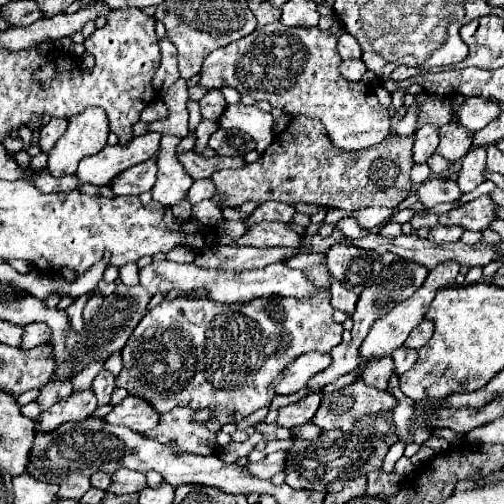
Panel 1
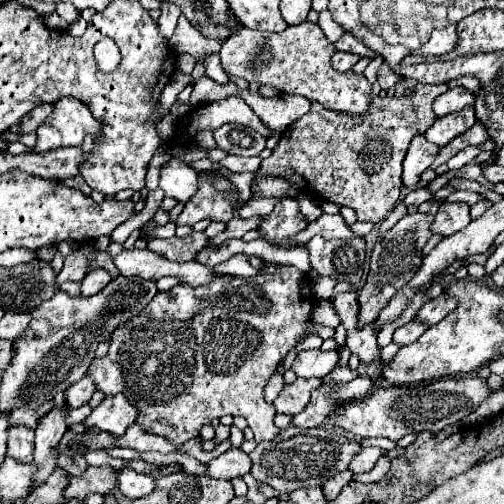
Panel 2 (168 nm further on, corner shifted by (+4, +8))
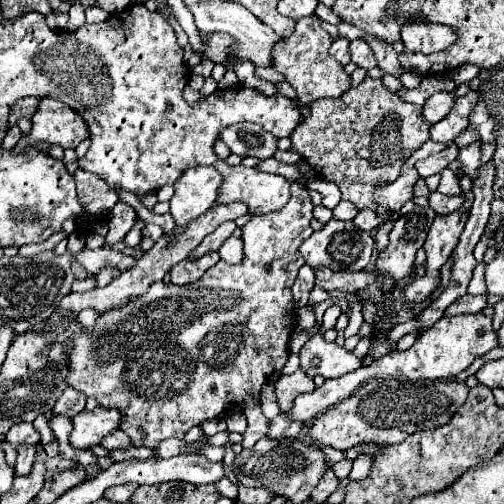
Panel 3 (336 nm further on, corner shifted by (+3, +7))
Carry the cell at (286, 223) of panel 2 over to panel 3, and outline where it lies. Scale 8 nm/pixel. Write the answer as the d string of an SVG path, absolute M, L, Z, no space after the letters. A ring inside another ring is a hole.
M292 183L290 189L292 197L280 211L252 217L244 225L244 263L236 269L218 261L204 273L204 279L196 283L154 283L134 305L102 313L94 331L86 331L78 323L58 335L60 343L72 335L76 341L70 351L72 373L66 383L86 397L94 397L100 407L120 409L124 413L120 429L130 435L134 447L144 445L154 449L164 439L182 439L190 427L202 421L226 417L227 413L235 411L243 413L247 419L248 428L241 442L244 449L252 448L268 433L268 419L260 407L260 393L268 377L282 371L288 359L288 341L296 311L292 285L298 277L298 269L306 263L298 249L304 239L312 235L310 221L314 205L310 195L300 183Z

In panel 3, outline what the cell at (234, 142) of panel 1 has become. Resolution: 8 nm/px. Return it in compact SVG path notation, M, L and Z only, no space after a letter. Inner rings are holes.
M236 123L226 127L220 133L220 139L228 145L228 149L240 157L256 157L256 159L268 159L276 151L278 139L260 129L254 123Z

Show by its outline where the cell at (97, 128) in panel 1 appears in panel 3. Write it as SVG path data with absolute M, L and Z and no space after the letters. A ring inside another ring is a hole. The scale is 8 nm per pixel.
M40 99L38 111L32 117L32 131L28 137L22 137L14 151L22 153L34 143L56 143L64 149L78 147L82 139L86 139L88 127L82 115L58 99Z

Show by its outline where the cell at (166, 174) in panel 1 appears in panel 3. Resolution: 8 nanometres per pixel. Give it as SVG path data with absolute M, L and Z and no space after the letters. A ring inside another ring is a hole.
M194 167L184 171L174 183L174 197L170 199L170 213L176 225L186 227L192 219L206 213L218 193L222 175L214 167Z

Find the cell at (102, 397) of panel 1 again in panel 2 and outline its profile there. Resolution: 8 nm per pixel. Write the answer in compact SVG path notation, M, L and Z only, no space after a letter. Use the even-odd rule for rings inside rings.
M83 376L81 380L77 380L75 384L71 384L65 392L65 402L69 408L79 408L83 404L89 402L91 394L95 392L95 384L89 376Z

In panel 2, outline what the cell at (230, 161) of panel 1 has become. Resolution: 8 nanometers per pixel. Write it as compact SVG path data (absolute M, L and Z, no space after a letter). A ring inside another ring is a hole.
M229 154L225 160L221 160L221 164L231 172L257 172L257 168L261 168L261 158L259 156L245 158Z

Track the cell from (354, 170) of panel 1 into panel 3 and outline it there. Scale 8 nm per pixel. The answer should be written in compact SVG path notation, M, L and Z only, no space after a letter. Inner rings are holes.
M366 77L360 85L352 87L350 91L346 91L342 97L338 99L318 99L314 103L308 105L310 107L310 115L304 117L298 127L294 129L294 133L290 135L292 141L292 151L298 151L300 157L312 167L312 171L330 183L336 183L342 199L350 201L358 207L358 211L362 209L372 209L376 215L384 217L390 213L390 209L382 209L376 201L376 191L380 191L382 187L394 183L394 179L400 173L402 163L424 143L430 139L428 129L430 123L426 123L426 119L422 117L422 107L402 101L396 93L390 93L380 79L370 79Z

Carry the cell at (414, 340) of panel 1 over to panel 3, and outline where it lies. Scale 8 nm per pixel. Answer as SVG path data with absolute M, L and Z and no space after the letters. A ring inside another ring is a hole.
M464 295L460 299L456 299L446 311L446 317L452 315L462 315L462 313L478 313L486 307L486 295Z

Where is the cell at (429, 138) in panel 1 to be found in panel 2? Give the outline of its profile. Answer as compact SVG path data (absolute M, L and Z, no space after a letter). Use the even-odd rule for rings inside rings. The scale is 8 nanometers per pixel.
M417 136L411 146L409 152L403 160L403 186L405 188L417 188L421 174L433 164L435 156L439 152L437 144L431 144L425 140L425 136Z

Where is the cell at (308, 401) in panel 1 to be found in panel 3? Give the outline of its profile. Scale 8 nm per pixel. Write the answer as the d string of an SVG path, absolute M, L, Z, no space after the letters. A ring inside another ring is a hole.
M298 369L292 375L280 375L280 379L276 381L276 397L278 397L278 405L282 409L282 413L288 413L294 405L294 399L302 393L312 393L316 389L314 381L302 373L302 369Z

